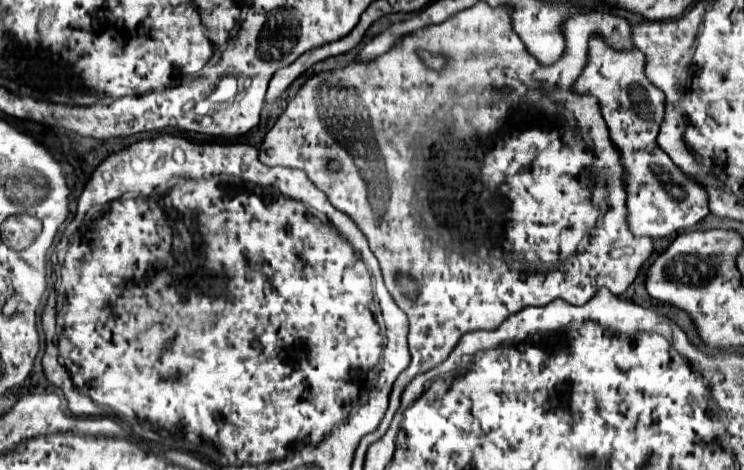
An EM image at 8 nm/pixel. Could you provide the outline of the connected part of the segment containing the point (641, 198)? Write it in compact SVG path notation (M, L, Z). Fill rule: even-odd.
M593 33L589 39L589 59L573 83L573 93L587 93L599 101L609 137L621 153L627 191L627 227L635 237L653 239L695 227L709 209L705 189L689 179L685 181L681 169L675 167L655 141L663 119L665 95L647 81L643 65L645 55L639 49L613 49L599 33Z

